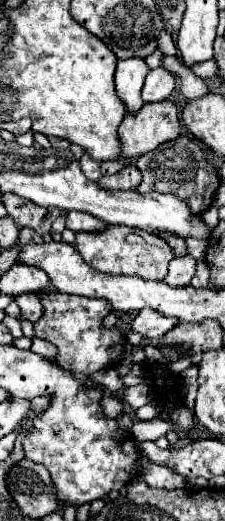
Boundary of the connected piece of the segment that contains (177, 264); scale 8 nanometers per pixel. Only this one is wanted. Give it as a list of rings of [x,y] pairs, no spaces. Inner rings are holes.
[[[188,257],[188,259],[172,259],[170,263],[170,271],[164,277],[164,283],[170,287],[186,287],[190,283],[190,279],[196,273],[196,259]]]

